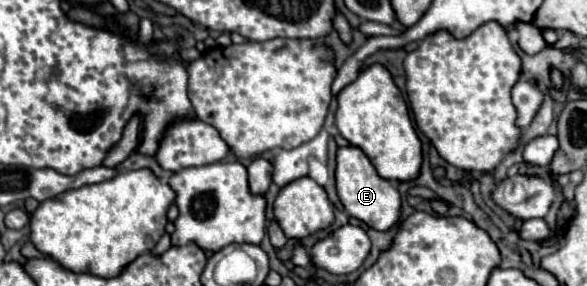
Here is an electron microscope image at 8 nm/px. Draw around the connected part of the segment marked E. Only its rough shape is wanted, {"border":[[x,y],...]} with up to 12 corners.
{"border":[[355,146],[337,152],[345,212],[375,230],[401,216],[397,186]]}

